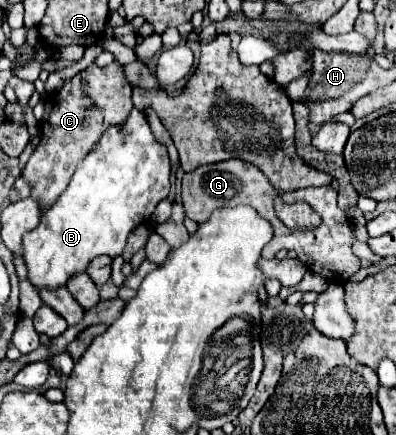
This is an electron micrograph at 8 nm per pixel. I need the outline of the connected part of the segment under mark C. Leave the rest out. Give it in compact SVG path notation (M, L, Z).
M112 62L104 68L90 64L86 70L66 80L58 92L46 96L42 140L22 172L22 178L30 184L30 196L40 204L40 212L46 212L66 190L78 162L92 150L104 130L128 116L132 110L130 94L132 86L124 76L124 66Z

